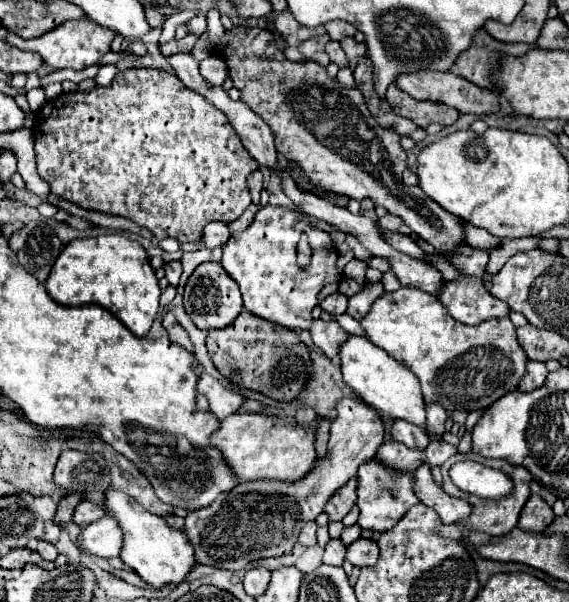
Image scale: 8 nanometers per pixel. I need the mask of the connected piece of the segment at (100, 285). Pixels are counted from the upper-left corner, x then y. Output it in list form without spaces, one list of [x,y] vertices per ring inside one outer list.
[[[120,233],[70,241],[50,271],[46,291],[60,305],[102,305],[138,337],[146,335],[152,327],[160,299],[158,279],[150,267],[146,249]]]

